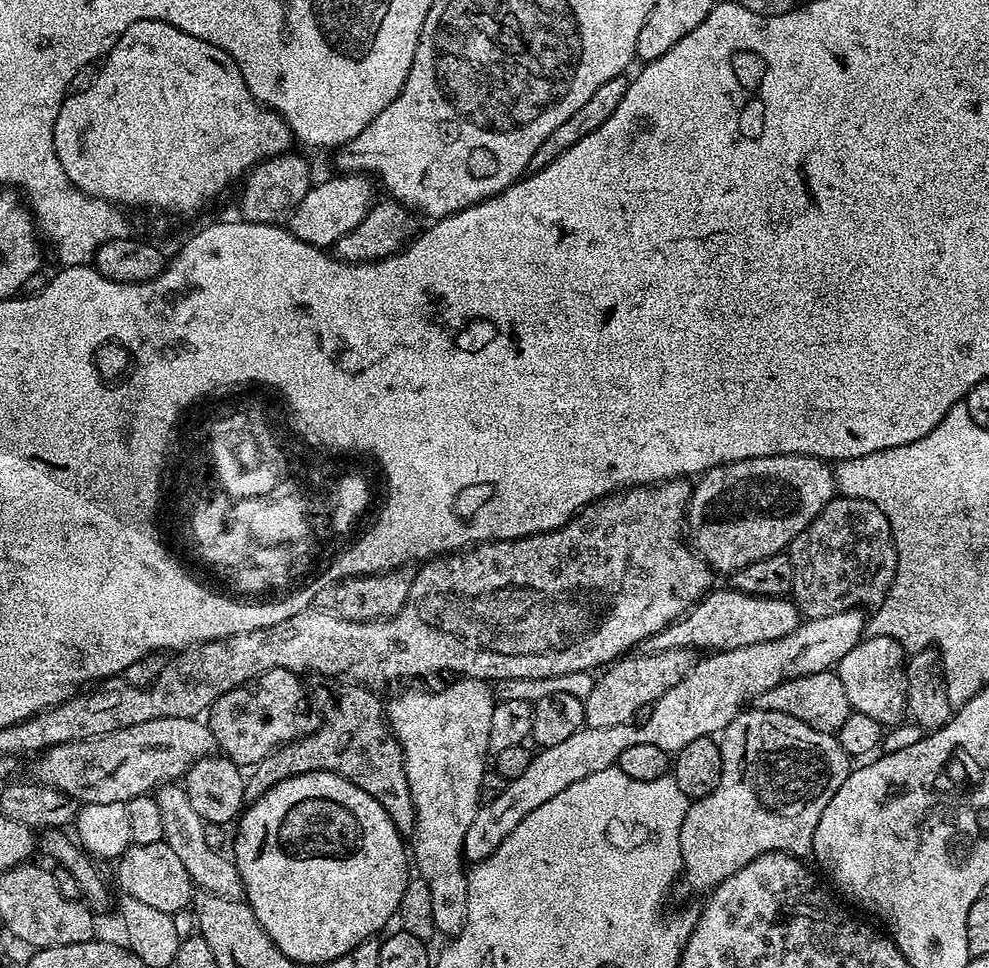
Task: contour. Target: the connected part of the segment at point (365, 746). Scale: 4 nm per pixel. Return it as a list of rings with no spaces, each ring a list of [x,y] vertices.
[[[320,676],[317,679],[317,684],[310,688],[310,700],[314,705],[315,711],[319,716],[319,724],[315,732],[297,739],[295,742],[289,742],[280,745],[273,750],[266,758],[262,758],[251,769],[250,775],[244,782],[244,798],[245,801],[251,802],[262,798],[262,794],[266,794],[266,790],[270,790],[278,782],[282,782],[286,778],[294,778],[298,774],[310,774],[311,772],[329,772],[330,774],[338,774],[342,778],[346,778],[350,782],[354,782],[354,786],[358,786],[358,790],[366,790],[366,794],[370,794],[370,798],[374,798],[386,810],[386,814],[390,814],[390,822],[394,822],[394,826],[399,830],[401,837],[408,838],[415,833],[416,830],[416,815],[414,814],[414,798],[410,798],[410,782],[406,782],[406,766],[404,765],[404,751],[402,746],[397,742],[395,734],[392,732],[392,727],[388,725],[388,717],[386,715],[386,704],[382,699],[379,700],[377,693],[373,689],[366,688],[362,684],[354,684],[351,682],[345,683],[345,688],[339,688],[337,681],[331,676]]]

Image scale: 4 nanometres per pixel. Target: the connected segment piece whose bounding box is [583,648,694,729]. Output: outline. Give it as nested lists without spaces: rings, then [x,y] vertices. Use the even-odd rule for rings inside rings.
[[[675,648],[665,652],[648,650],[645,653],[645,656],[636,656],[637,654],[625,655],[623,658],[610,664],[603,671],[605,673],[593,681],[590,694],[583,699],[584,720],[587,727],[597,729],[599,727],[629,723],[635,714],[638,713],[640,706],[655,704],[658,698],[662,698],[662,694],[666,694],[666,690],[670,690],[670,686],[678,686],[678,682],[682,682],[682,678],[686,678],[686,674],[690,674],[694,663],[693,653],[687,648]]]

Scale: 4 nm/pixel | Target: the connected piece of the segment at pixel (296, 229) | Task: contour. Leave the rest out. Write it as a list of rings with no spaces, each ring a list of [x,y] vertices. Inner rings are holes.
[[[335,174],[329,180],[313,183],[312,189],[298,202],[298,210],[294,210],[290,221],[290,231],[302,242],[315,248],[331,249],[362,218],[366,218],[372,209],[374,195],[372,196],[373,181],[364,174]]]

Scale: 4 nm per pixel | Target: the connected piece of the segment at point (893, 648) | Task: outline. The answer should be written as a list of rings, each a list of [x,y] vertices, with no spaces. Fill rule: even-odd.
[[[868,636],[861,639],[858,646],[854,646],[854,650],[850,650],[850,654],[846,654],[846,658],[842,658],[839,664],[836,665],[834,671],[837,676],[842,678],[842,687],[846,690],[846,698],[850,698],[850,706],[853,712],[861,712],[867,714],[868,717],[874,718],[874,722],[878,722],[882,726],[889,726],[888,724],[896,724],[900,719],[905,719],[906,716],[906,674],[904,673],[906,667],[906,649],[904,645],[899,644],[894,638],[889,636]]]

